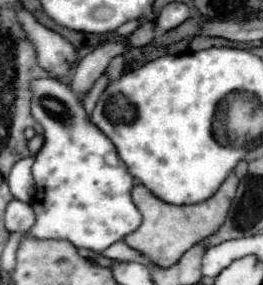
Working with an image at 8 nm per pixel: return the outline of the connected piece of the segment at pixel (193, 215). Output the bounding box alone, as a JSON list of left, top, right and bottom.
[125,161,247,267]

